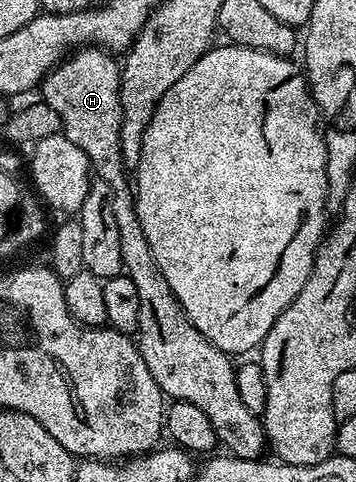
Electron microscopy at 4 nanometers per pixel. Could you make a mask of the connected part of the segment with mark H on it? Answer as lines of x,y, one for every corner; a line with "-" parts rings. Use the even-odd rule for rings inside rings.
83,46
71,51
66,59
62,60
42,79
40,85
41,99
56,114
60,114
62,132
88,158
93,175
99,180
108,182
110,193
114,201
112,211
116,217
116,230
120,230
120,254
124,254
124,275
132,278
140,297
140,322
136,333
136,343
140,354
144,358
144,366
156,378
156,386
160,386
163,397
171,401
183,400
192,402
199,410
204,410
208,422
212,422
212,428
216,430
219,445
229,455
239,456
245,460
259,459
267,451
266,431
262,425
259,413
248,410
244,402
240,402
240,390
236,390
236,364
227,353
222,352
188,318
188,314
180,306
180,302
172,294
172,286
168,286
168,278
156,266
156,258
152,258
152,246
148,246
148,238
144,238
144,230
138,221
138,211
134,205
136,199
132,180
128,175
128,169
122,160
120,150
120,122
122,121
122,107
120,106
120,82
122,81
122,69
119,61
113,60
111,53
101,46

